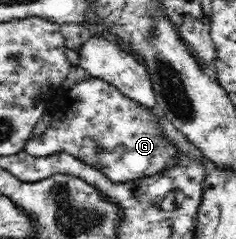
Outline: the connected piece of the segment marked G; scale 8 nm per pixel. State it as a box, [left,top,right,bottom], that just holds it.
[24,77,181,183]

